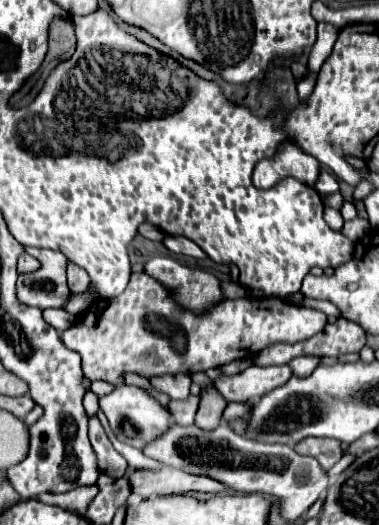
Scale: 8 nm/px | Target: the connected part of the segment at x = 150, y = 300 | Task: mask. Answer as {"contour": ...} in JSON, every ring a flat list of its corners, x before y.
{"contour":[[134,272,130,278,128,288,118,296,104,304,104,310,100,316,90,316,82,320,82,324,74,324,66,332,62,332,62,342,76,350,82,356,82,372,90,380,108,380,112,384,122,384,122,372,134,372,138,376,150,378,160,374,194,374,194,372,206,372,210,368,218,368,224,364,230,364,240,358,256,356,264,348,288,342,296,344,302,340,312,338,326,326,328,318,324,312,296,306,288,300,280,298,236,298,236,300,220,300,216,306,208,306,208,310,200,314,192,314,192,310,180,306,180,302,174,300,172,290,168,290,162,282,154,280,152,276,144,272]]}

